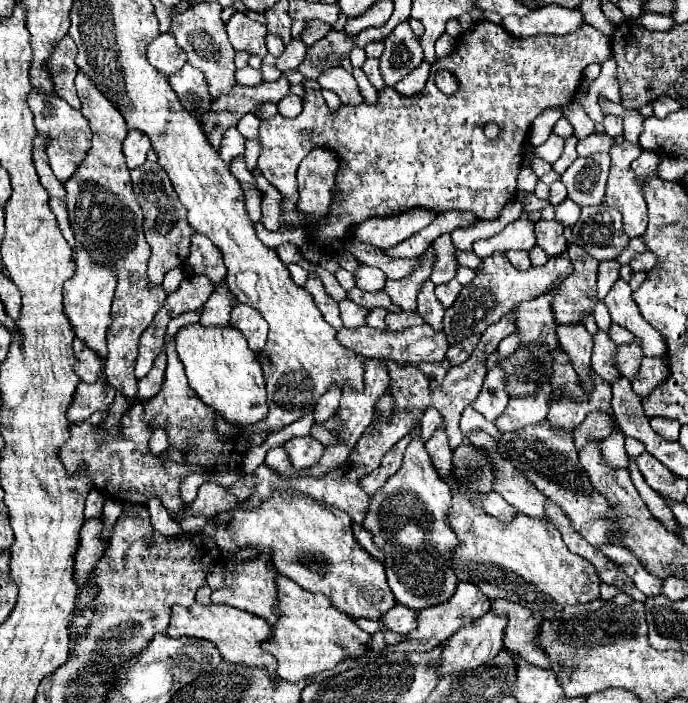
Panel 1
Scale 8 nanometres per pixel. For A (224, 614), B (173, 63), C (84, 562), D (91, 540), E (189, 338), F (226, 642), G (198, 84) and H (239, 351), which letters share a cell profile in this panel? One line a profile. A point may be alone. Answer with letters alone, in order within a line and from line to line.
A F
B
C D
E H
G

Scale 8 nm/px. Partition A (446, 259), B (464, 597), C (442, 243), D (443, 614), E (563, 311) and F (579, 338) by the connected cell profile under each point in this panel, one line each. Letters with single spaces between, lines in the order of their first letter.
A C
B D
E
F

